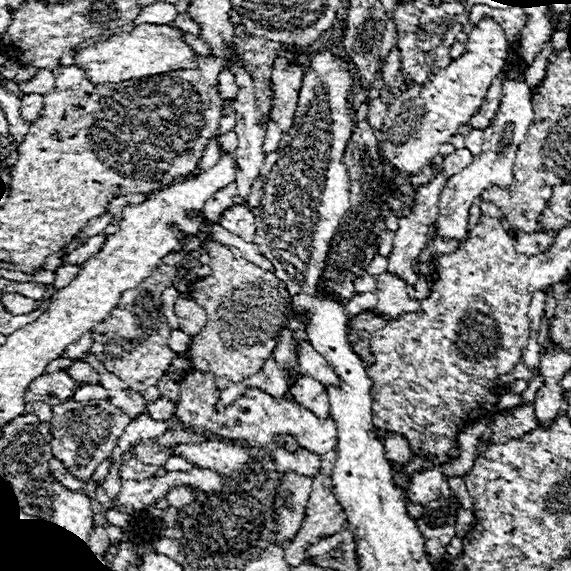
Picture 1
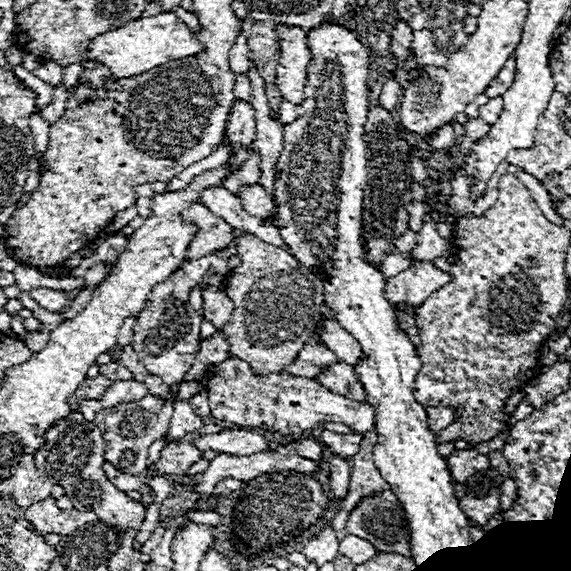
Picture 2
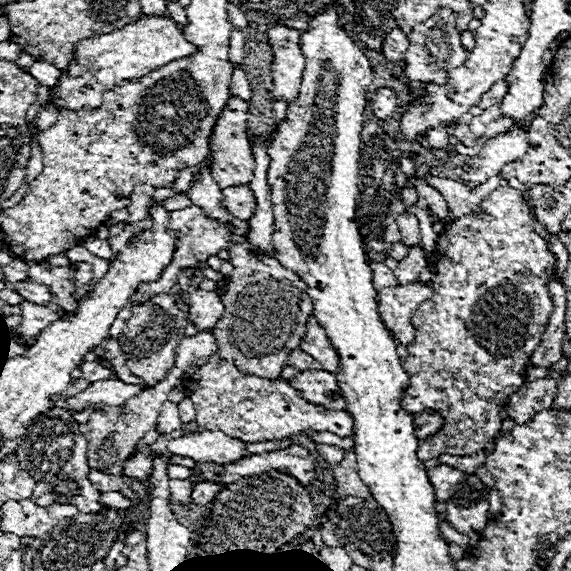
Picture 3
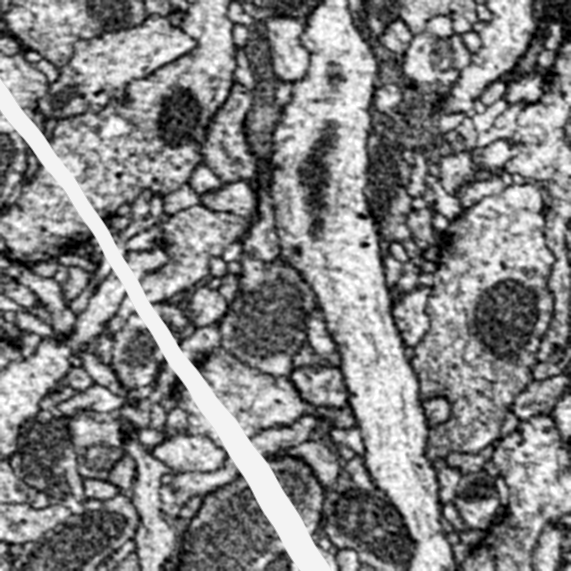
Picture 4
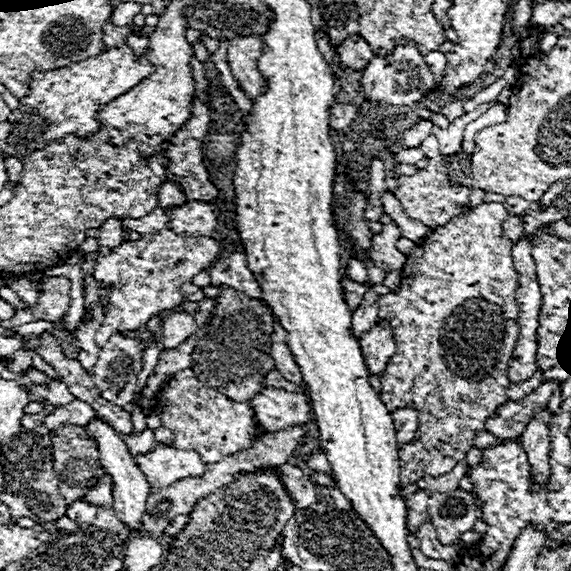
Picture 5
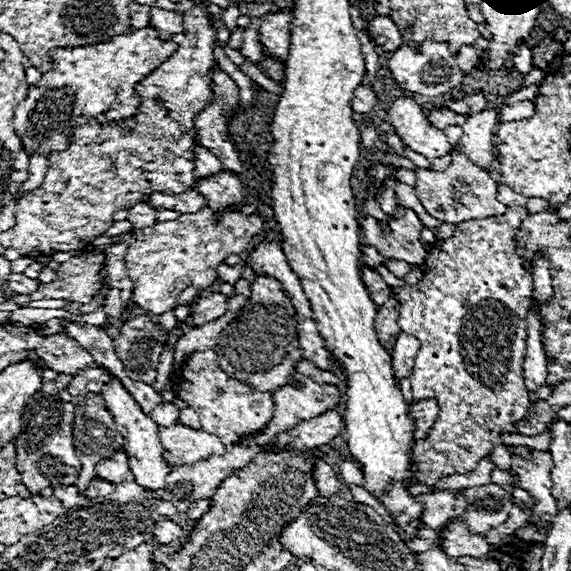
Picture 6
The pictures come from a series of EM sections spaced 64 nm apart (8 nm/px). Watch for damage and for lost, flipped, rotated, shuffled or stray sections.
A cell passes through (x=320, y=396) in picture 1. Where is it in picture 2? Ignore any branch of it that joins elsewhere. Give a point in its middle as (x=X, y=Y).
(x=342, y=379)

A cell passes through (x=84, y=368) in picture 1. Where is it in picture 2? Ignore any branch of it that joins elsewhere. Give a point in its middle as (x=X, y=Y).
(x=114, y=371)

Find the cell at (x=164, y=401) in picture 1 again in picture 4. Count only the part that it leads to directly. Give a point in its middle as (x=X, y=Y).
(x=177, y=420)

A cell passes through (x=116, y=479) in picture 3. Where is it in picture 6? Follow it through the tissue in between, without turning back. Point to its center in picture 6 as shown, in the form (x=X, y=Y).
(x=98, y=488)

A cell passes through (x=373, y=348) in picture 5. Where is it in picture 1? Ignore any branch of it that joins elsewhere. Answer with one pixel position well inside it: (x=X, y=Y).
(x=391, y=298)

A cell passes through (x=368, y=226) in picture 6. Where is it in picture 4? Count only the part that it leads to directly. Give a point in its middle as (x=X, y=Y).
(x=420, y=223)

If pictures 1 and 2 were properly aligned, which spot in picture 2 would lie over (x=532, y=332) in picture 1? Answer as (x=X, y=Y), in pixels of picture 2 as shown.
(x=569, y=289)

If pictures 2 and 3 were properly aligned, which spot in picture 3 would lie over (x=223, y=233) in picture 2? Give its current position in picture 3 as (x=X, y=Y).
(x=215, y=235)

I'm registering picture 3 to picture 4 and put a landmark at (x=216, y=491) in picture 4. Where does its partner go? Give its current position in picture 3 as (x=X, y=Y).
(x=226, y=484)

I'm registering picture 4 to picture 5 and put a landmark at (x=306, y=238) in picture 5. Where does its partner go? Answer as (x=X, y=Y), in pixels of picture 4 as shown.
(x=343, y=214)

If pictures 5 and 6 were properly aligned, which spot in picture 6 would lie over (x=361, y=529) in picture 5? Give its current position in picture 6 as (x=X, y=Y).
(x=377, y=520)

